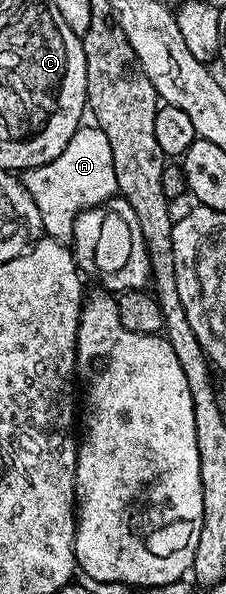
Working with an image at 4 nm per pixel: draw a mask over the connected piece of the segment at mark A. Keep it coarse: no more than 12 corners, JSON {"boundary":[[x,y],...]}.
{"boundary":[[80,126],[21,176],[50,239],[117,192],[109,138]]}

